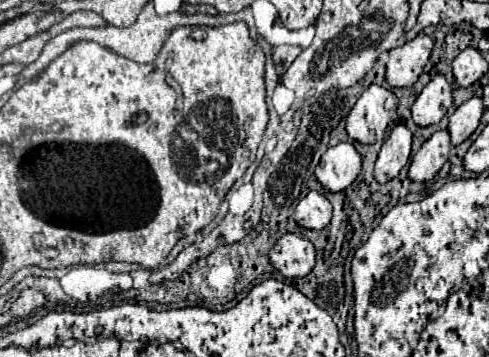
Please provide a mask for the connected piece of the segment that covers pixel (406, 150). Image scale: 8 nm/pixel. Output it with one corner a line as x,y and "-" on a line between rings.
397,124
391,130
391,134
389,134
387,142
383,142
379,158
375,162
375,180
379,184
393,180
401,172
401,168
409,162
411,140
413,140
413,134
405,124

